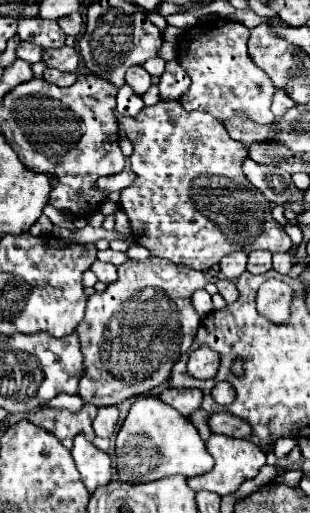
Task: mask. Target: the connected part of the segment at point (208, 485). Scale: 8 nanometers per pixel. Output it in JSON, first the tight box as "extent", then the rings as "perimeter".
{"extent":[187,434,267,496],"perimeter":[[[219,434],[215,436],[209,436],[209,440],[205,442],[209,454],[215,458],[215,466],[211,472],[203,474],[203,476],[195,476],[195,478],[189,478],[187,484],[193,492],[199,492],[199,490],[209,490],[209,492],[215,492],[219,496],[225,496],[225,494],[233,494],[237,492],[237,488],[245,482],[245,480],[251,480],[259,474],[259,468],[267,462],[263,450],[249,442],[249,440],[237,440],[237,438],[221,438]]]}

